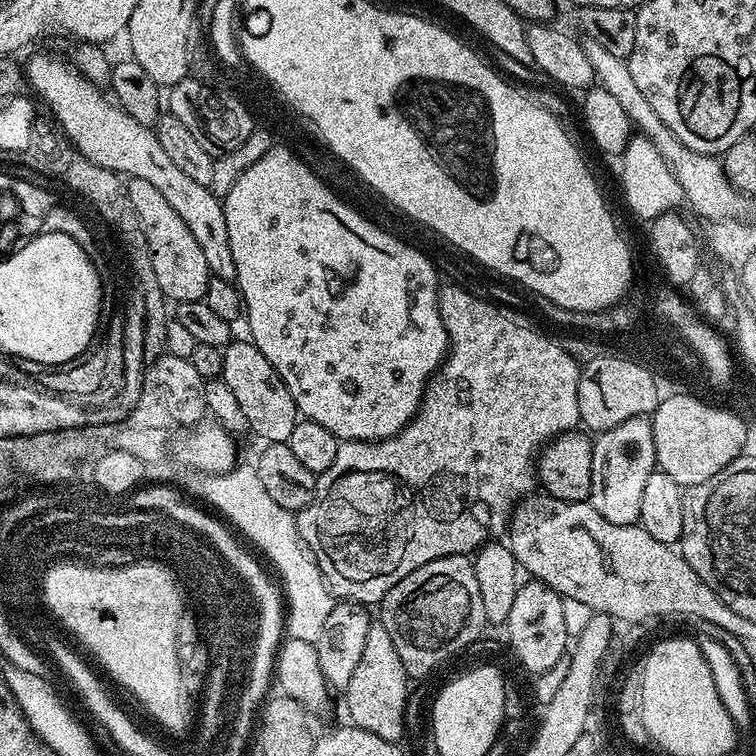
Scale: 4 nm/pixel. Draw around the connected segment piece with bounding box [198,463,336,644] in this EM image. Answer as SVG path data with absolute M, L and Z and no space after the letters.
M236 465L228 472L205 473L198 479L198 492L240 534L241 532L272 562L280 579L287 606L285 631L289 639L315 644L323 625L334 608L332 590L321 574L312 552L300 537L295 515L280 507L263 489L255 465Z

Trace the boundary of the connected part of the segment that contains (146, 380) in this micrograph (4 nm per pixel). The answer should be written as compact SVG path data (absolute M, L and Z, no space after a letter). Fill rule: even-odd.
M165 353L162 358L145 367L141 396L133 410L125 415L124 422L137 424L139 429L160 429L164 426L162 421L164 416L176 424L186 426L185 428L193 427L201 423L208 412L204 398L204 384L204 377L194 369L191 360Z

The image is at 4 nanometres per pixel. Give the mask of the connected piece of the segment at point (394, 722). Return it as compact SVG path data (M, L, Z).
M372 622L363 647L362 660L354 669L353 677L342 696L348 703L348 716L353 725L362 730L370 730L370 734L378 734L378 738L386 738L393 742L405 739L404 715L407 710L410 693L410 677L402 666L402 658L398 658L398 650L394 650L394 642L390 642L390 634L386 626Z

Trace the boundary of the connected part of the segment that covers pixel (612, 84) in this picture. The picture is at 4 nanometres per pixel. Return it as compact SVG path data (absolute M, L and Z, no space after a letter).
M585 39L583 45L586 58L590 58L595 83L599 87L605 88L622 106L622 110L626 110L626 114L632 119L633 125L643 135L647 136L650 142L654 142L654 146L658 146L658 154L662 154L662 158L666 158L670 170L682 186L687 205L691 205L698 215L705 216L708 222L727 221L736 212L734 210L738 193L732 187L732 183L728 181L728 176L724 173L723 163L715 156L703 156L687 148L669 130L666 122L662 122L662 118L658 118L658 114L654 114L650 102L646 102L642 90L638 90L638 85L635 84L634 78L630 75L630 66L627 60L618 58L615 54L609 54L602 46L598 46L598 42L593 40Z

